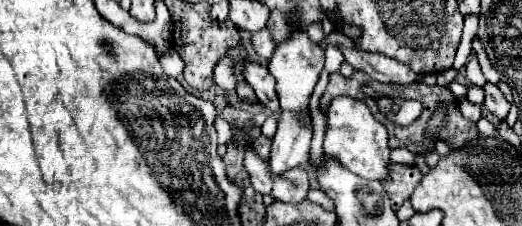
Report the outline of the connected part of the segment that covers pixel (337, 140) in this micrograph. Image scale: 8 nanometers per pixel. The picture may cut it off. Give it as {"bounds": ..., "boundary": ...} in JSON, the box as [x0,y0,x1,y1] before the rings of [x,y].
{"bounds":[324,96,390,182],"boundary":[[[338,96],[328,108],[328,130],[324,138],[324,152],[340,158],[348,170],[366,178],[386,182],[390,176],[390,146],[386,126],[380,124],[370,108],[356,98]]]}

